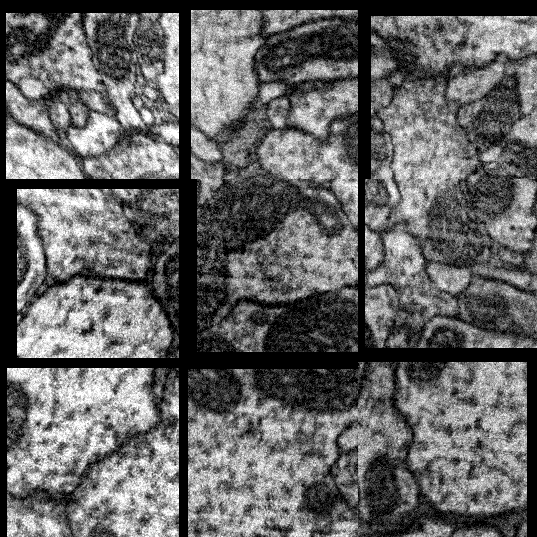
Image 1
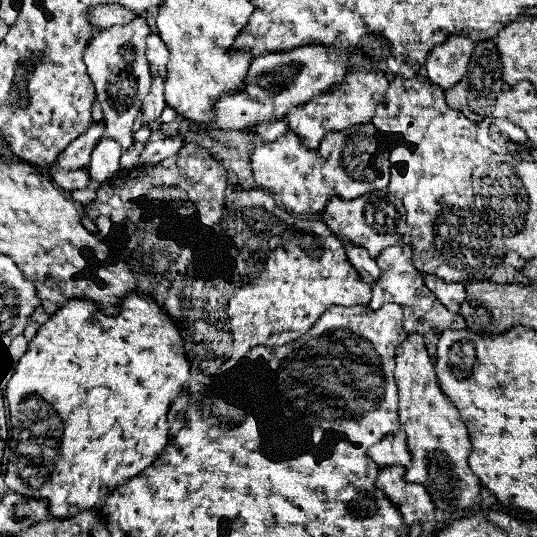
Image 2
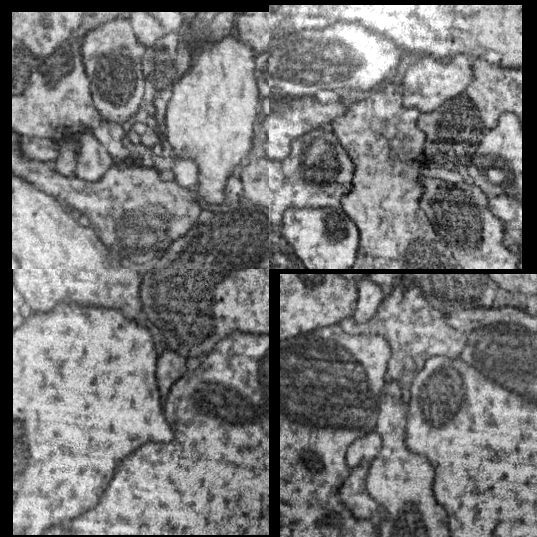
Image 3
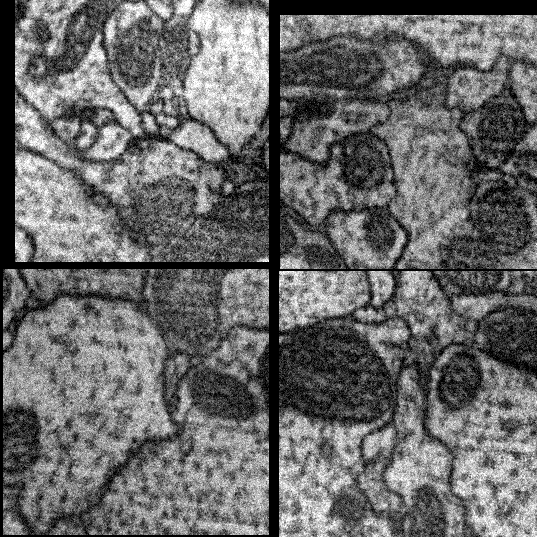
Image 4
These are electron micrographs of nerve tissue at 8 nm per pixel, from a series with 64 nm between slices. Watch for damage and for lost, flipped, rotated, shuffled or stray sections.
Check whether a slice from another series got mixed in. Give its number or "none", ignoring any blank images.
none

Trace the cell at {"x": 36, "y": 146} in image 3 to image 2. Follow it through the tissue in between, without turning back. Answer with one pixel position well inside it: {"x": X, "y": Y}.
{"x": 70, "y": 181}

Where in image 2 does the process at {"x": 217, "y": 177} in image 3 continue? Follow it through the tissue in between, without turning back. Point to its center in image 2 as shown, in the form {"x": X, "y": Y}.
{"x": 202, "y": 14}

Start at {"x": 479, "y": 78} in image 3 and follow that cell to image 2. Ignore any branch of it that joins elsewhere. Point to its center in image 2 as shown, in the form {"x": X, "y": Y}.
{"x": 535, "y": 50}

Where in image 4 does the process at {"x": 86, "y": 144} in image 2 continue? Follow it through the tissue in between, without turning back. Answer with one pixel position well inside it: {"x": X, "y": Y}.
{"x": 88, "y": 134}

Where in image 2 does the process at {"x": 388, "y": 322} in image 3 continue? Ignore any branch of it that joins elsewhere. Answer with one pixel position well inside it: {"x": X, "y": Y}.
{"x": 400, "y": 283}

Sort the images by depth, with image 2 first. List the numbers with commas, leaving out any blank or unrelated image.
2, 1, 4, 3

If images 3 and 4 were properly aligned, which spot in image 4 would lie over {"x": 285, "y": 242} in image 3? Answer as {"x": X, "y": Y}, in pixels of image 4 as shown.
{"x": 327, "y": 246}

